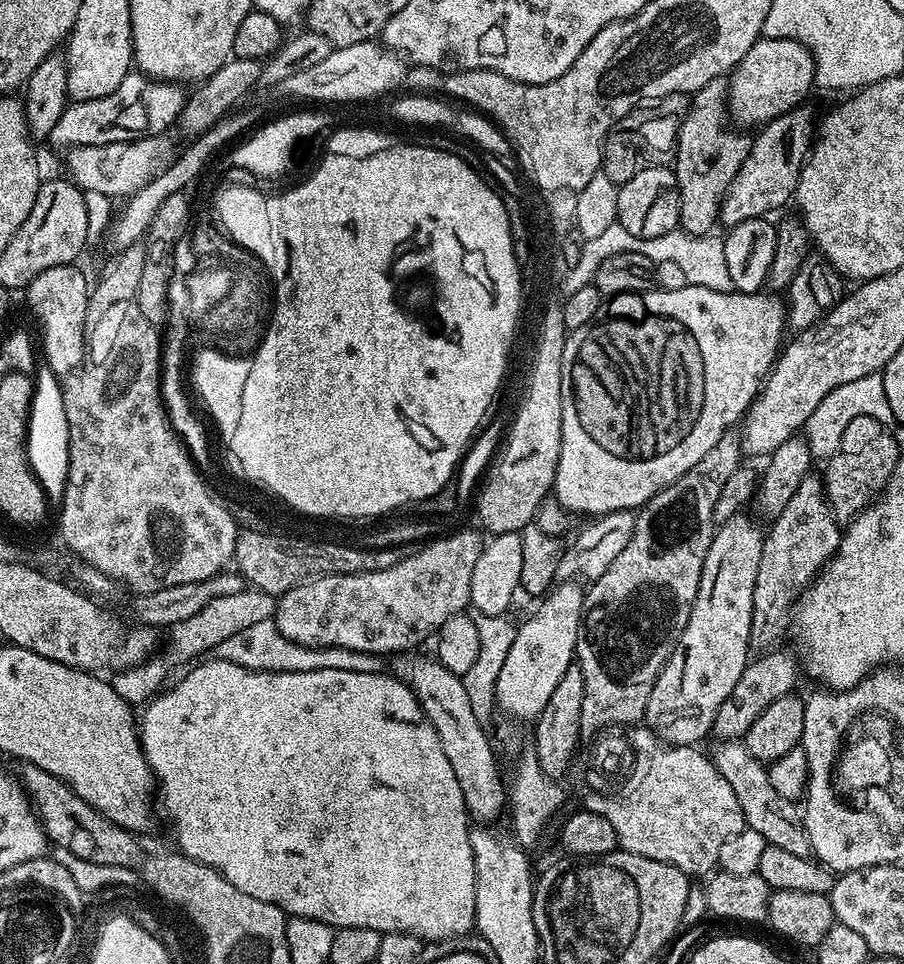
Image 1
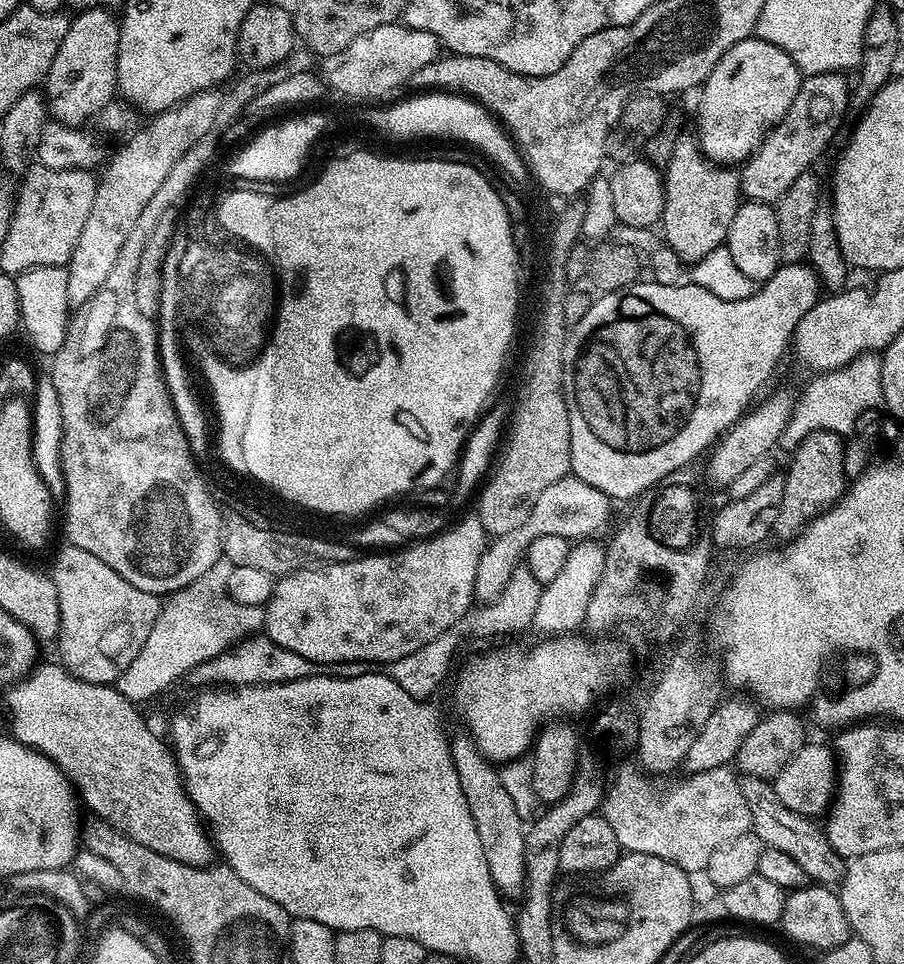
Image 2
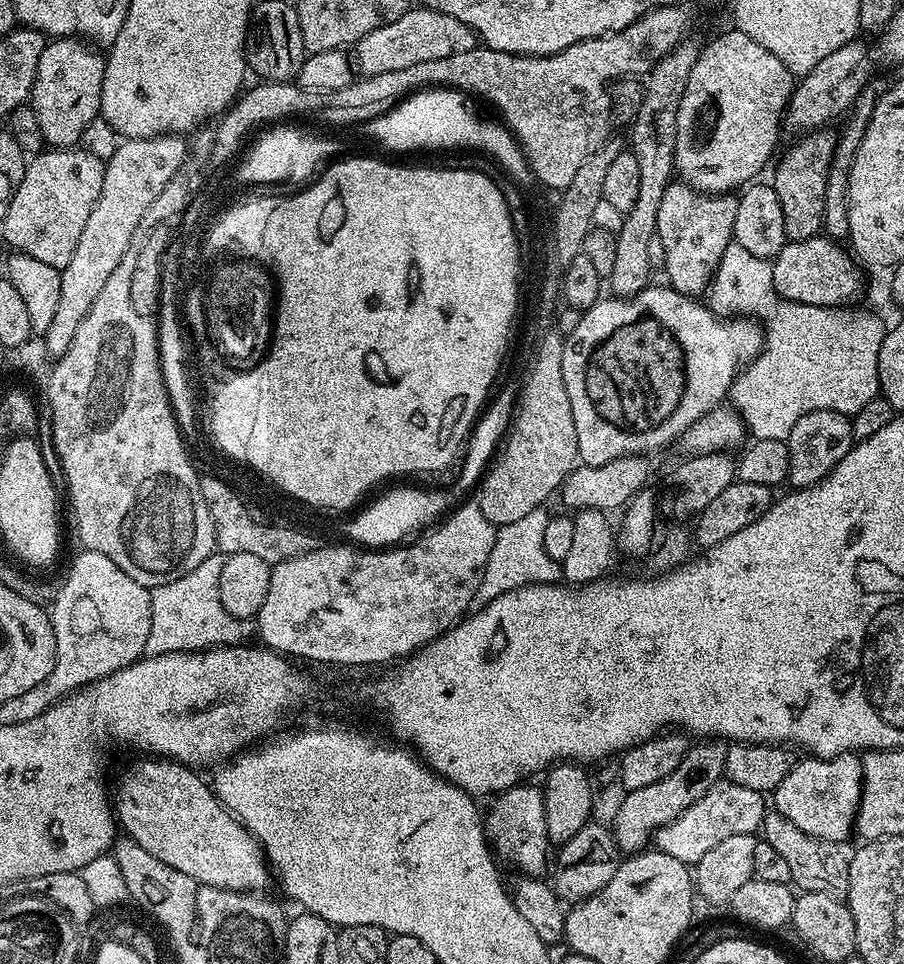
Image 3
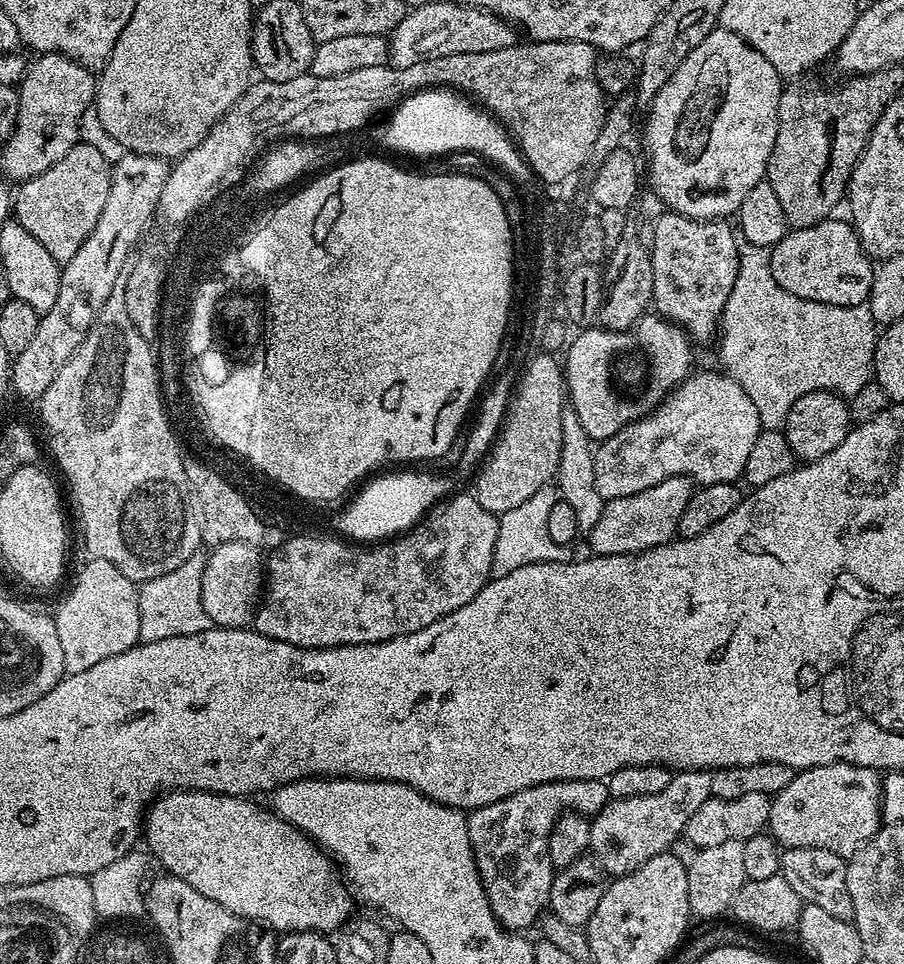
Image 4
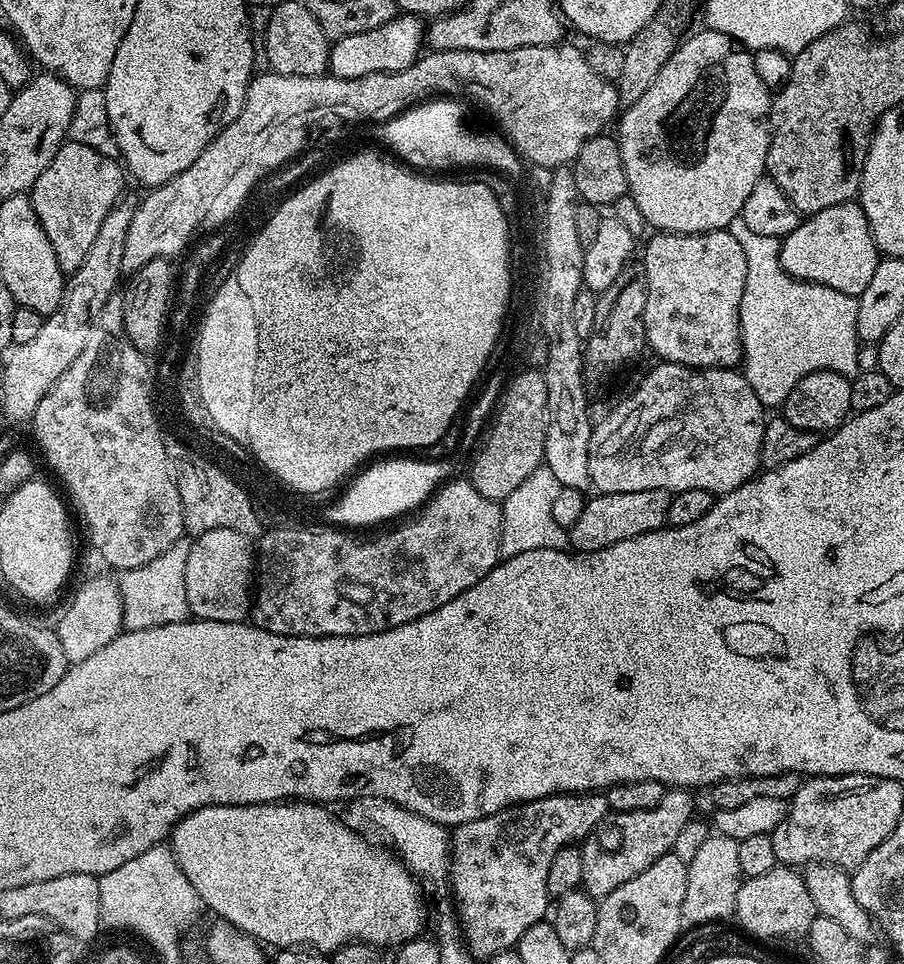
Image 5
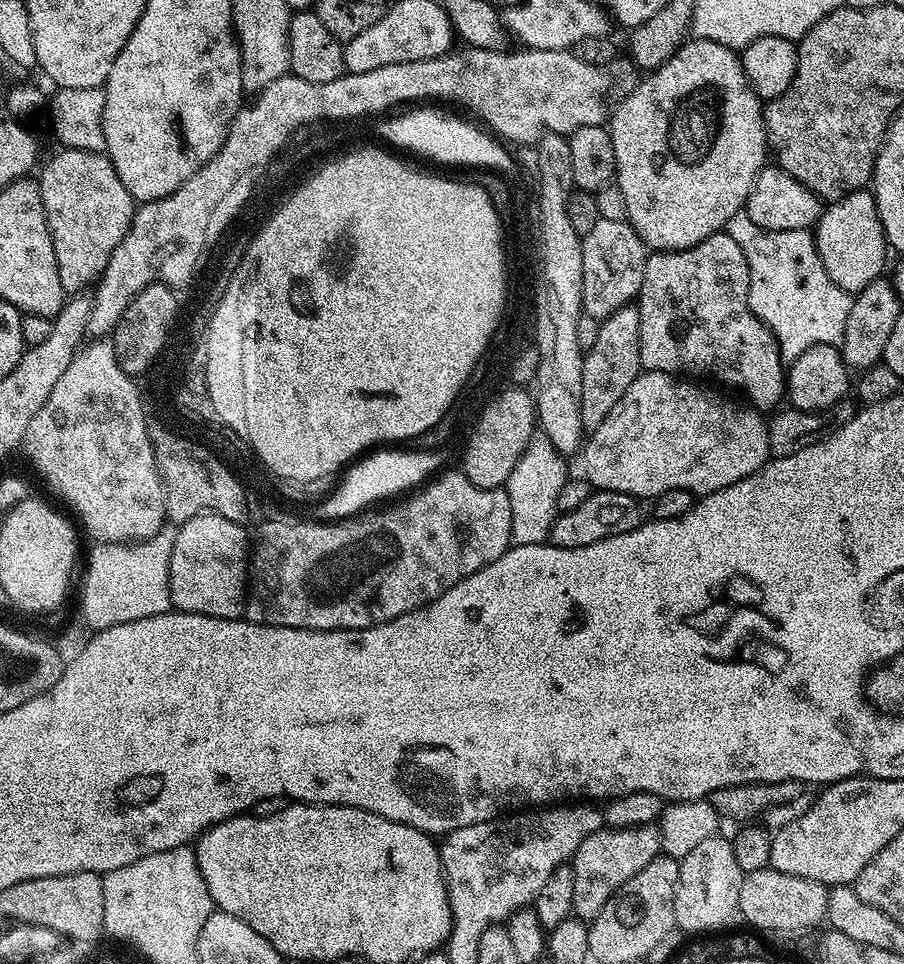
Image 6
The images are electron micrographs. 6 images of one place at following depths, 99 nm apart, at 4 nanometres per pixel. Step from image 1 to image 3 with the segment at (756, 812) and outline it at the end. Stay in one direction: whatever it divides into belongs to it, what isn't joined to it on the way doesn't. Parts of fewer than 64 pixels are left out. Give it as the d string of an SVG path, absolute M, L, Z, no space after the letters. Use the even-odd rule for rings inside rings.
M775 810L765 815L762 839L770 842L770 846L775 846L783 855L784 861L790 866L792 884L800 892L826 894L835 900L844 900L847 897L850 886L850 866L848 865L850 856L847 851L843 852L845 849L841 845L831 844L822 838L814 838L798 830L794 822L790 822L782 813Z

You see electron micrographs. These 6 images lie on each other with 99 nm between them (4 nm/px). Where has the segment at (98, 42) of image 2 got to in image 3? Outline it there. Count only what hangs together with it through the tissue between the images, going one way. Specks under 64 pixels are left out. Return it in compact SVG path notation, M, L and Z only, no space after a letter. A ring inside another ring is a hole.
M52 38L45 43L42 58L38 58L30 106L36 112L43 139L53 149L79 145L86 126L100 116L105 57L95 51L99 52L80 38Z

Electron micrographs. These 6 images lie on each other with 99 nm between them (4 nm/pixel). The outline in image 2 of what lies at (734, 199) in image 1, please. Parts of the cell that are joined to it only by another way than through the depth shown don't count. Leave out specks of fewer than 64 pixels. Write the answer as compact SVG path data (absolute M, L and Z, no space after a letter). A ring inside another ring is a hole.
M827 72L826 74L814 74L804 76L798 86L798 94L794 94L794 103L790 110L786 110L784 117L768 131L767 136L760 143L760 148L753 156L748 157L739 169L740 191L744 200L757 200L763 204L775 205L777 200L798 182L802 173L809 171L812 163L828 148L828 143L836 136L840 123L846 120L848 101L850 99L850 84L839 72Z

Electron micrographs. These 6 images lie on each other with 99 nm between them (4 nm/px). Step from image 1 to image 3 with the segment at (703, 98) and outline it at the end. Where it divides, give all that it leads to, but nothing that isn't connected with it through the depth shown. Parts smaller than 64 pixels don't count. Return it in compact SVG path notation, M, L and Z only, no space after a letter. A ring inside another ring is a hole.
M673 182L666 186L666 194L662 194L662 202L658 206L658 222L656 223L656 239L660 241L660 254L662 257L662 265L664 264L664 272L668 275L666 280L667 287L672 288L676 292L681 292L683 296L691 298L700 298L708 291L708 286L712 282L712 275L718 270L718 266L722 262L722 254L726 254L726 246L734 243L732 235L734 234L734 217L738 214L738 199L732 194L709 194L706 192L695 192L691 186L683 182Z

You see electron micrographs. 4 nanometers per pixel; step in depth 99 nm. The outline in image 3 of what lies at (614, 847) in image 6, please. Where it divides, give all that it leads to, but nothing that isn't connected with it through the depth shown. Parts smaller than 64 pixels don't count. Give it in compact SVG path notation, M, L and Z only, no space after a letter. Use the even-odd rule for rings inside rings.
M708 738L703 742L696 742L689 747L688 752L678 762L678 767L671 774L666 774L662 782L653 782L650 786L642 786L642 790L624 792L624 801L616 808L616 821L610 824L613 839L617 849L624 854L635 854L649 847L650 841L660 829L664 828L678 814L682 814L698 798L710 790L724 775L726 766L727 747L719 739Z

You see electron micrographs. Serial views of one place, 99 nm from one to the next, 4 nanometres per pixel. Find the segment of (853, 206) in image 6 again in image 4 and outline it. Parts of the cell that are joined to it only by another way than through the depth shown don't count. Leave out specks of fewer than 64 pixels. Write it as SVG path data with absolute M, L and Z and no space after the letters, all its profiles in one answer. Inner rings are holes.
M829 218L814 226L793 228L770 249L774 282L798 298L826 302L830 306L868 303L874 261L864 253L856 229L847 219Z

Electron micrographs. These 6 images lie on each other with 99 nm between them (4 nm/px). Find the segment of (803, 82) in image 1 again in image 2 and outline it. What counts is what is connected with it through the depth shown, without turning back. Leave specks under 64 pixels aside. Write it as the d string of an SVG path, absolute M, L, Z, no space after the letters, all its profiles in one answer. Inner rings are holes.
M749 38L730 46L710 70L699 89L695 135L709 160L725 166L740 166L760 148L768 131L790 110L802 74L778 46L759 38Z

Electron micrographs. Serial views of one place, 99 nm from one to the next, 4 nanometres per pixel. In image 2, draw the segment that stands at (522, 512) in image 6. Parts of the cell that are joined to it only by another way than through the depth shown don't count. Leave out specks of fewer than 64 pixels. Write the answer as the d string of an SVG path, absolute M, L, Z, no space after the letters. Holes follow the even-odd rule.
M526 566L517 567L510 582L506 582L498 599L469 608L467 614L456 623L455 628L438 634L438 638L434 638L434 642L426 642L426 646L422 646L422 650L414 650L414 654L406 654L406 658L398 658L387 664L388 676L394 678L394 682L398 682L398 686L402 686L402 690L406 690L406 694L410 694L410 698L427 701L428 695L443 682L444 675L448 672L448 659L455 652L456 643L460 640L458 633L461 632L464 636L477 636L480 640L488 640L491 636L508 636L511 632L531 629L533 627L532 619L538 610L541 587L538 578L534 578L534 574L530 574L530 570ZM262 632L240 640L234 647L228 648L208 662L200 663L185 676L185 683L193 688L204 688L217 684L243 686L246 684L281 684L282 682L298 682L298 678L311 676L341 676L342 678L358 678L358 674L369 672L369 665L362 662L338 662L337 664L319 664L310 658L302 658L302 654L294 654L294 650L286 650L286 646L278 646Z

